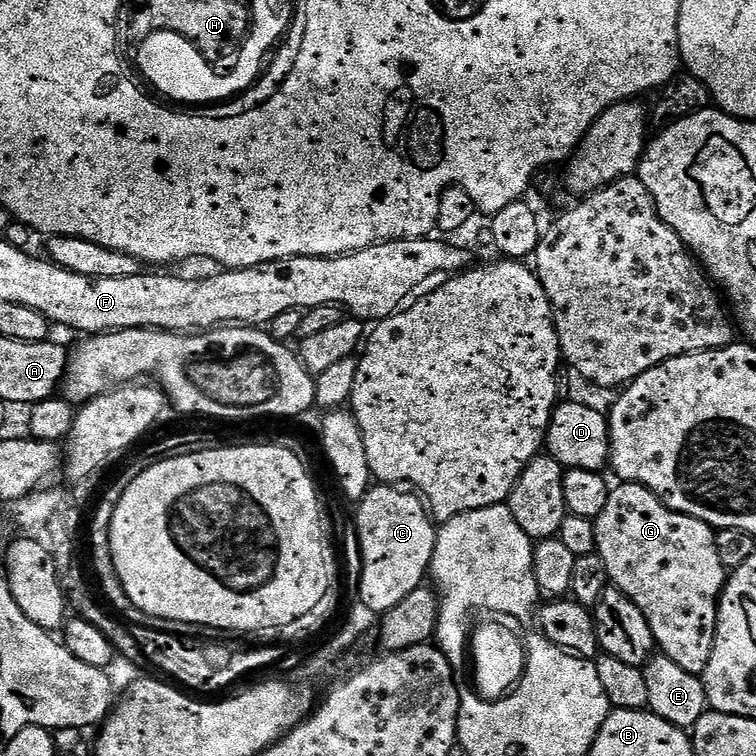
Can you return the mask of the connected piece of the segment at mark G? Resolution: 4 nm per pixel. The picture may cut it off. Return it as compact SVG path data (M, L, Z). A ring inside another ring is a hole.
M621 483L619 487L620 488L613 487L611 491L609 491L606 510L602 510L602 514L595 519L596 552L602 558L602 562L606 562L609 581L611 581L619 592L626 594L626 598L630 598L630 602L634 602L634 606L638 606L638 610L642 610L642 614L646 614L646 622L650 622L650 630L656 639L657 649L659 649L663 655L668 656L670 662L678 662L678 666L682 666L682 670L686 670L695 676L703 677L706 666L714 654L716 627L718 626L718 614L720 613L720 596L724 593L724 585L726 583L724 560L720 557L719 546L716 545L717 533L714 531L711 524L702 522L693 516L676 512L672 508L667 508L649 488L643 488L641 484Z

